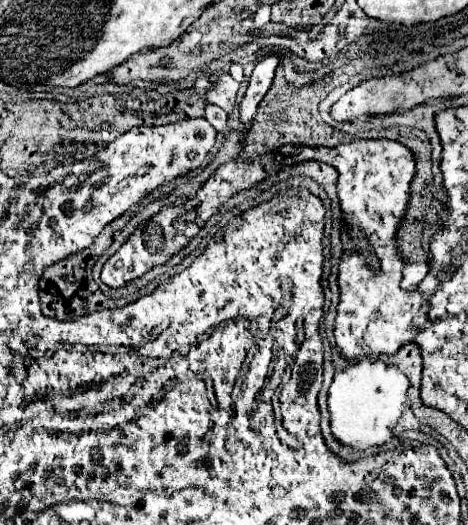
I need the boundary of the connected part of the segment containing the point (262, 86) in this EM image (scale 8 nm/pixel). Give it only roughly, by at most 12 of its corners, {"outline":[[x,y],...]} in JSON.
{"outline":[[267,56],[253,68],[239,104],[243,132],[251,128],[257,106],[271,88],[279,66]]}

